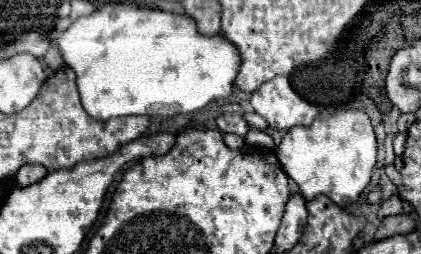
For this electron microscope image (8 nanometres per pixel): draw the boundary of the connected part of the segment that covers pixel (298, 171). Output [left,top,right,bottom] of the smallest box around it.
[276,110,376,208]

